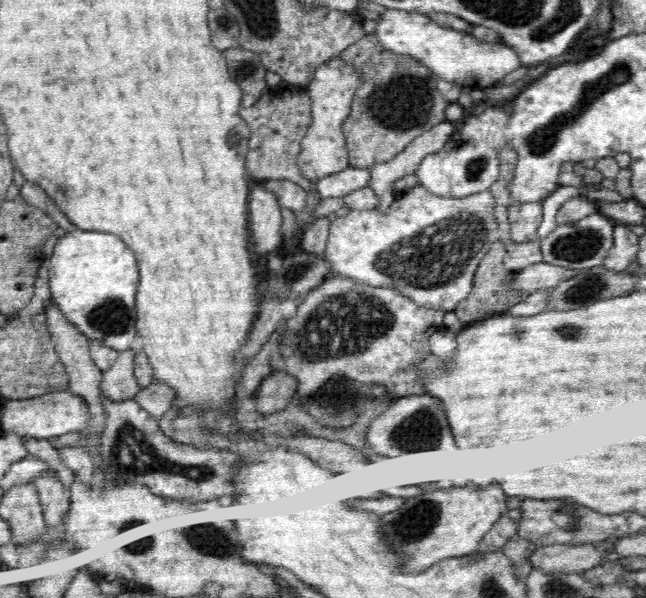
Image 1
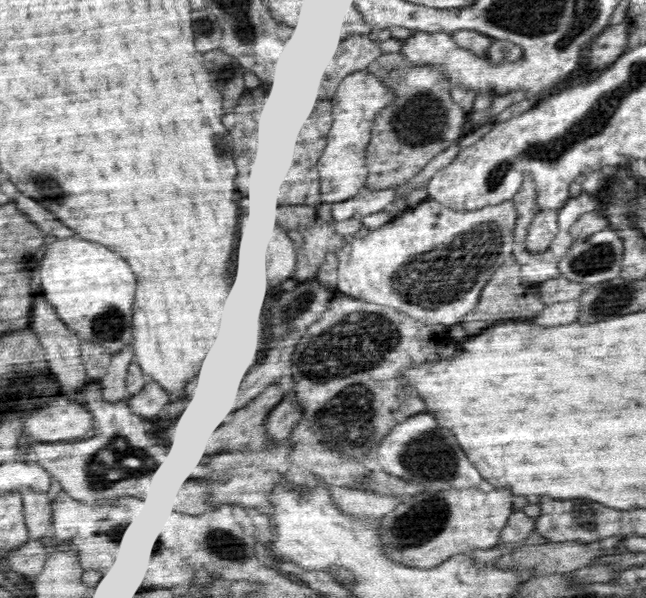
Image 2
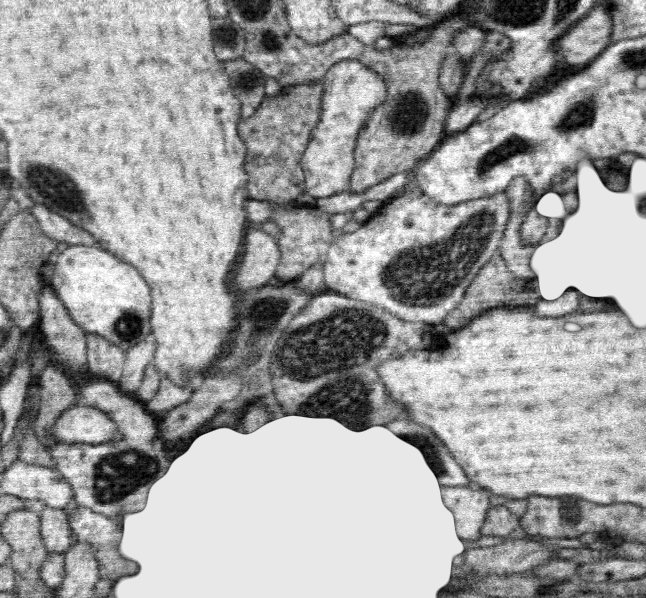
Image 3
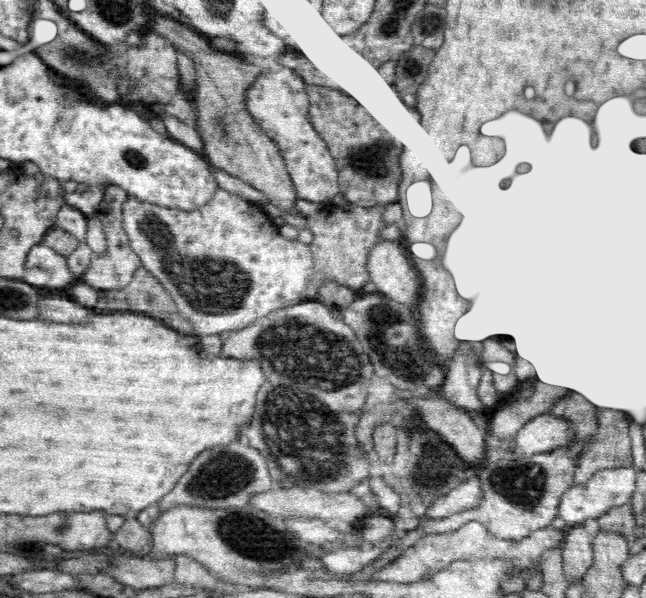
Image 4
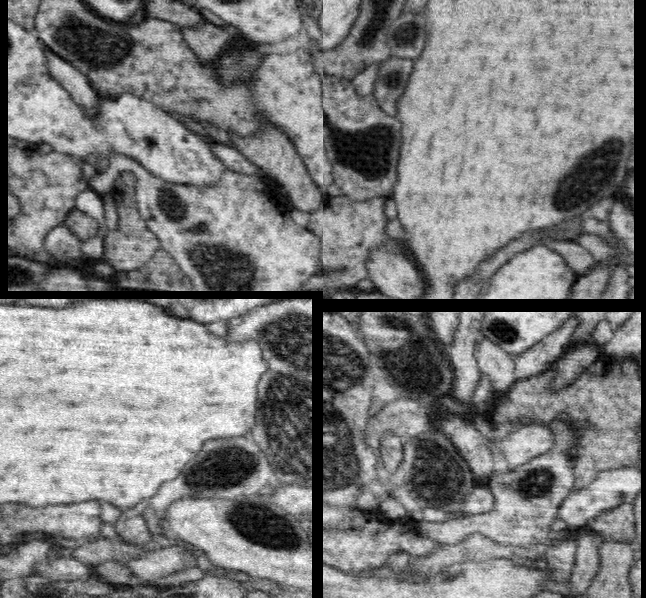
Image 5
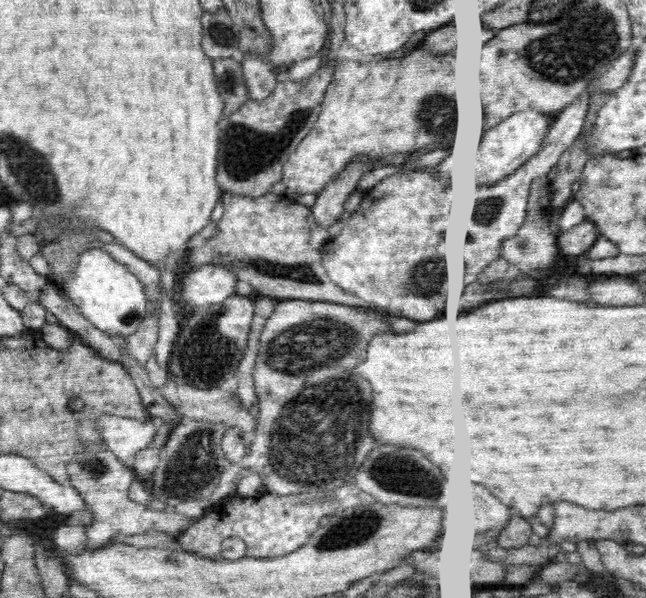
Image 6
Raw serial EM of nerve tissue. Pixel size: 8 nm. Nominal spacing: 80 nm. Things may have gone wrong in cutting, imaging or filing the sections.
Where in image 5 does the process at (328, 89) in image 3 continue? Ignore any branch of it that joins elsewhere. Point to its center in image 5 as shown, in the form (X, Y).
(150, 61)

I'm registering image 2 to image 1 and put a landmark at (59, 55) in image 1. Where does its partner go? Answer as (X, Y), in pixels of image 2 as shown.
(53, 64)

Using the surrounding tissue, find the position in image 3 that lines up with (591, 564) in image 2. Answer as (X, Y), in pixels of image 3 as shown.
(574, 557)

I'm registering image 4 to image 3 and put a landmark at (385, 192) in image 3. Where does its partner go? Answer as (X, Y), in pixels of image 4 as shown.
(253, 199)

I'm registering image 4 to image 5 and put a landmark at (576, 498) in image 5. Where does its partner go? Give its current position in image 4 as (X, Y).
(571, 498)

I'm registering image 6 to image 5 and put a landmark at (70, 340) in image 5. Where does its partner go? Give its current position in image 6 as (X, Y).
(577, 341)

